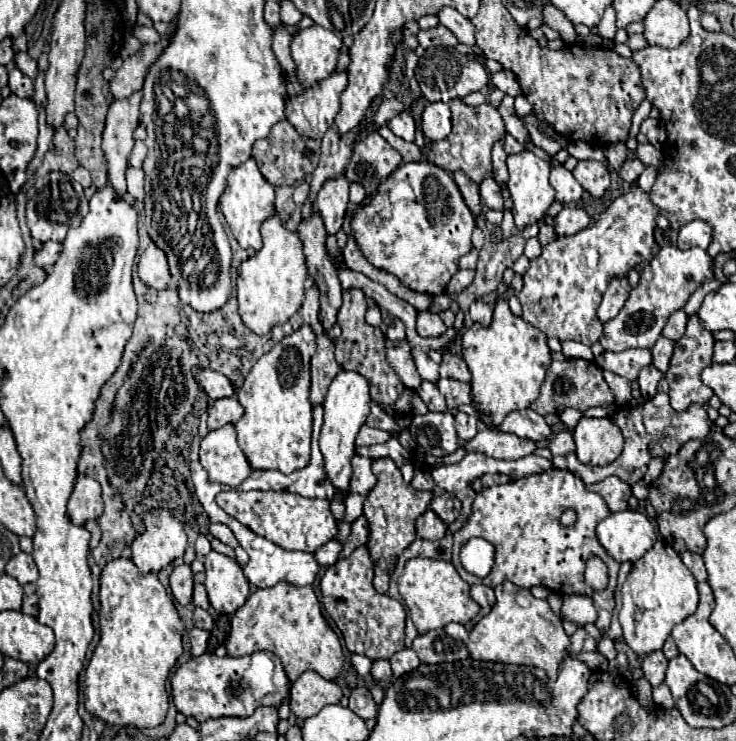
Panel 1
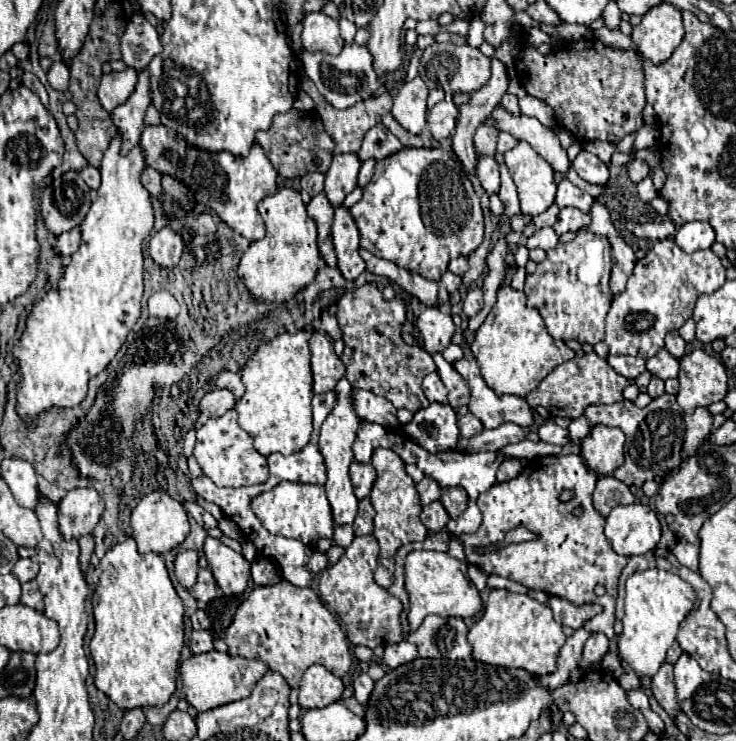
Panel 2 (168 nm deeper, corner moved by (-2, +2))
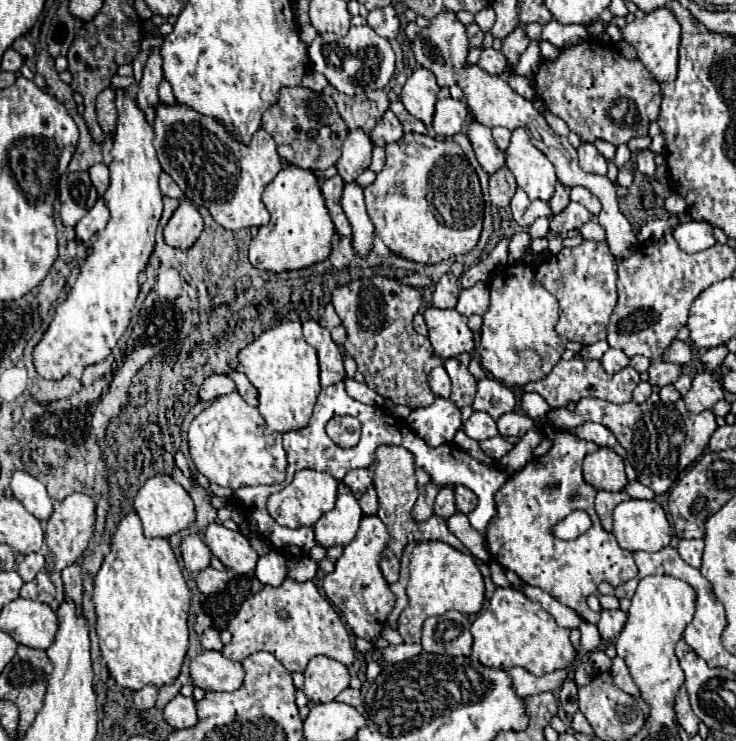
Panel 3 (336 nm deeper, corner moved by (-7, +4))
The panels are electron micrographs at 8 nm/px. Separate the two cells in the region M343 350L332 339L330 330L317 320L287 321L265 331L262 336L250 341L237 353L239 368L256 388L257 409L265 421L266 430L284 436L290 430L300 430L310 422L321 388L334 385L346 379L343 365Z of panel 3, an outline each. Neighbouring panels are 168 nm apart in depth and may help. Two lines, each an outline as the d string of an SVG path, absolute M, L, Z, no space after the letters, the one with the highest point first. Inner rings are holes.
M287 320L265 331L237 353L241 372L256 388L257 409L269 432L284 436L290 430L300 430L310 422L321 391L317 355L304 339L303 322Z
M317 320L303 321L303 336L306 343L318 354L321 388L345 380L342 347L332 339L330 330L324 323Z

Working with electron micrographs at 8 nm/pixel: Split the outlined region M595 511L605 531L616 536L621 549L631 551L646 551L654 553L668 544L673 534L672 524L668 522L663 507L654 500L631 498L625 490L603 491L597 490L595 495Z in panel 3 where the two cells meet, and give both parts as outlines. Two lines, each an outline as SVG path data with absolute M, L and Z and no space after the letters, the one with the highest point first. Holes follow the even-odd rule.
M597 490L597 495L595 495L595 511L605 531L612 532L614 509L618 504L622 503L622 501L628 501L630 499L630 494L625 490Z
M631 498L622 501L613 511L612 533L616 536L621 549L631 551L646 551L654 553L668 544L673 534L672 524L668 522L667 514L663 507L654 500L642 500Z

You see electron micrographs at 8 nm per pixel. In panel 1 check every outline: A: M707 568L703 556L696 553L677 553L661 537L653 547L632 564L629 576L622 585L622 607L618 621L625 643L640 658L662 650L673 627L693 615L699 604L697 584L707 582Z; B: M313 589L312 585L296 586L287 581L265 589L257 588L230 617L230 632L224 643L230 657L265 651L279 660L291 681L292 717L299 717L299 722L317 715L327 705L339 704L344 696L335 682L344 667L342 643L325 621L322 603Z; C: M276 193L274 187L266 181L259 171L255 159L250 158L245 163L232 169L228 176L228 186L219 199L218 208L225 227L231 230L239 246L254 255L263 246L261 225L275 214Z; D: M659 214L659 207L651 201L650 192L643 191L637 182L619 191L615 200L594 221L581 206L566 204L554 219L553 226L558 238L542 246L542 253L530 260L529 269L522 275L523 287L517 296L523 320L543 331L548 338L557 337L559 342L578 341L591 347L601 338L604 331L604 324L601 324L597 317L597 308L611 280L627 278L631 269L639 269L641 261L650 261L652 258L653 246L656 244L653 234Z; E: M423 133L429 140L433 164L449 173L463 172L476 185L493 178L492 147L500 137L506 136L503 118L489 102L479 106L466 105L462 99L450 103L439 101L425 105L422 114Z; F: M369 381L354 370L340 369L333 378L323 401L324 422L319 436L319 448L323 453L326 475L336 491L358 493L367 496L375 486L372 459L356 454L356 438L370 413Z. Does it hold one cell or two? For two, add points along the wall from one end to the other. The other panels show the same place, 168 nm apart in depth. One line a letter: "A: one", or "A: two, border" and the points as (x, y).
A: two, border (680, 554), (682, 562), (698, 582)
B: two, border (334, 681), (324, 678), (314, 670), (305, 670), (291, 684)
C: one
D: two, border (593, 221), (573, 235), (558, 237)
E: two, border (449, 103), (451, 112), (450, 132), (443, 138), (429, 142)
F: two, border (356, 454), (350, 460), (351, 475), (348, 491)

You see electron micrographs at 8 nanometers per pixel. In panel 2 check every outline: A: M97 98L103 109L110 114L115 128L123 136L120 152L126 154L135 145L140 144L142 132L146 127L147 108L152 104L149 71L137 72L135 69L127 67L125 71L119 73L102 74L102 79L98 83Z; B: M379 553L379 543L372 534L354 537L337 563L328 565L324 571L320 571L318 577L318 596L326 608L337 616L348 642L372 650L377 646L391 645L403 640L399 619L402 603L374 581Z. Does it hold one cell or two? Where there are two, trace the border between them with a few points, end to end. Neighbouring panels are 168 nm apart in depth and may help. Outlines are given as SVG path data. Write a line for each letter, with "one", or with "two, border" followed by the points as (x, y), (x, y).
A: two, border (138, 72), (132, 92), (109, 113)
B: one

